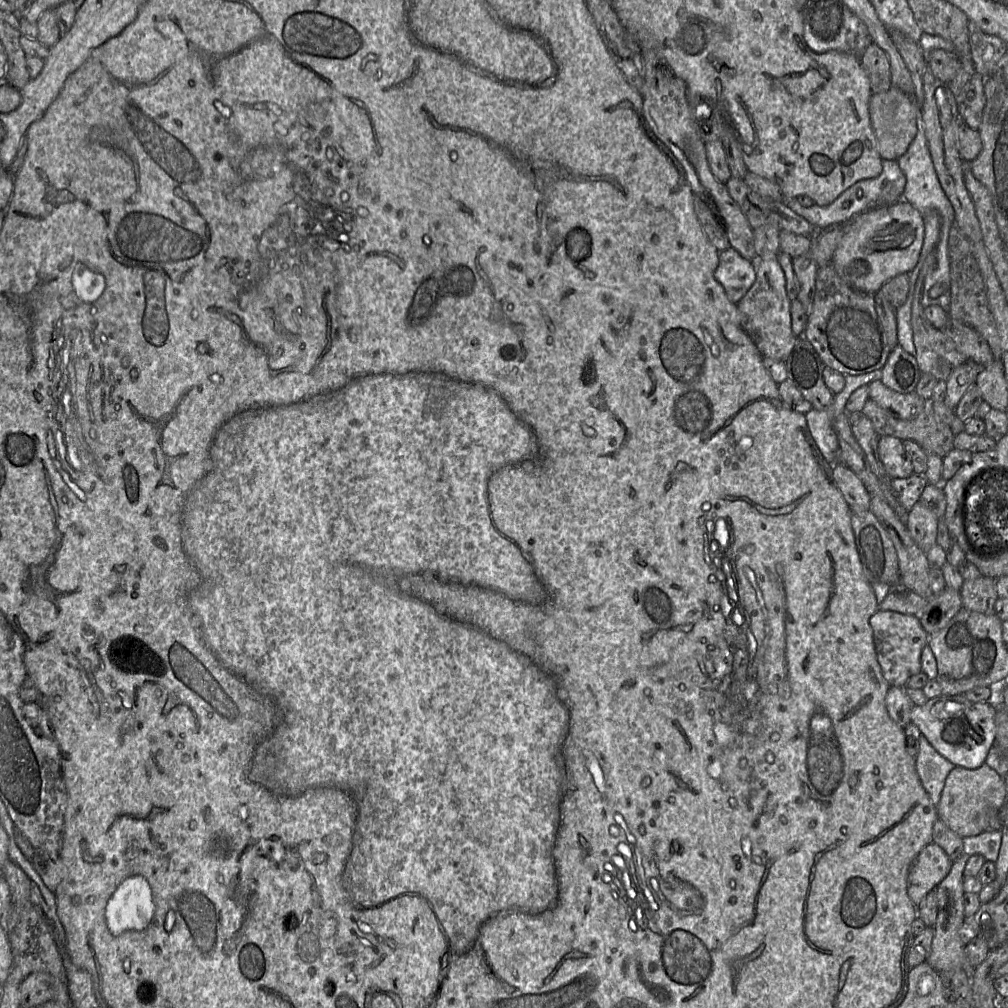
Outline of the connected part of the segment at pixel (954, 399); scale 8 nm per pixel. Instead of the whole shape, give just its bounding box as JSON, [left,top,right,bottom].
[944,361,982,409]

